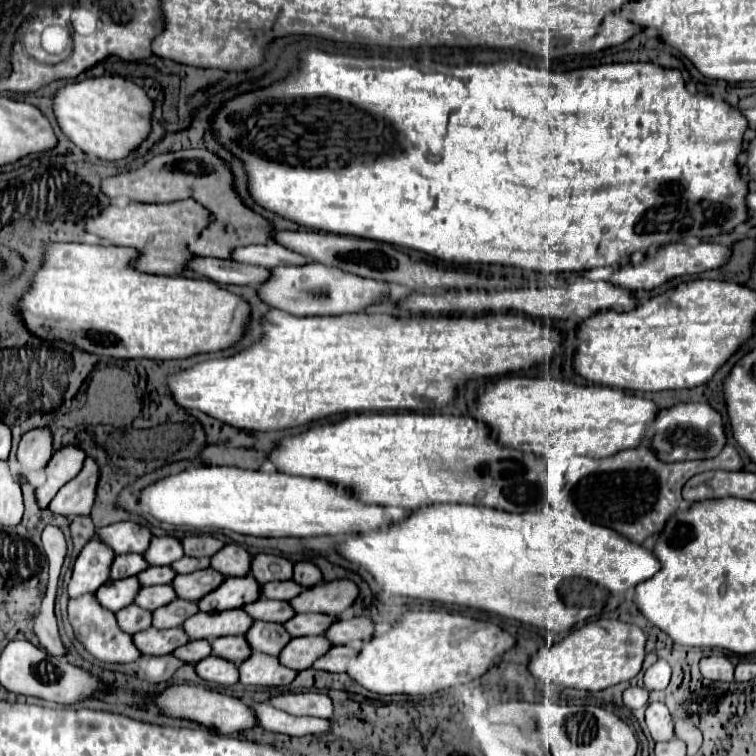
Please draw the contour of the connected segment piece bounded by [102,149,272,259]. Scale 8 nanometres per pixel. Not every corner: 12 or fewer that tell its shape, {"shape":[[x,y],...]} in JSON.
{"shape":[[206,149],[158,155],[104,179],[108,197],[194,197],[216,215],[200,257],[266,245],[272,223],[242,203],[228,163]]}

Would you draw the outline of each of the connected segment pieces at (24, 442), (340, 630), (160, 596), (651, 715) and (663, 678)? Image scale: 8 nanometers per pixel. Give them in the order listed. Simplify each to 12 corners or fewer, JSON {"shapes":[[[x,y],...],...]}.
{"shapes":[[[30,429],[18,447],[20,475],[50,461],[52,429]],[[368,617],[340,619],[326,637],[334,645],[370,641],[374,623]],[[172,585],[142,587],[138,599],[140,607],[156,611],[174,601]],[[650,703],[646,725],[654,741],[674,737],[674,719],[664,703]],[[658,659],[644,673],[648,691],[666,689],[672,669],[664,659]]]}

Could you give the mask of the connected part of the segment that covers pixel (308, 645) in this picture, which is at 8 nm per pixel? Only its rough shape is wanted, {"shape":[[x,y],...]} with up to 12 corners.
{"shape":[[294,637],[278,655],[294,671],[310,669],[332,643]]}

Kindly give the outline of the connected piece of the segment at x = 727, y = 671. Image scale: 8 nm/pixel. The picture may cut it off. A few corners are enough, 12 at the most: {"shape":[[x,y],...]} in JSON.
{"shape":[[726,655],[700,661],[706,679],[734,681],[734,665]]}

